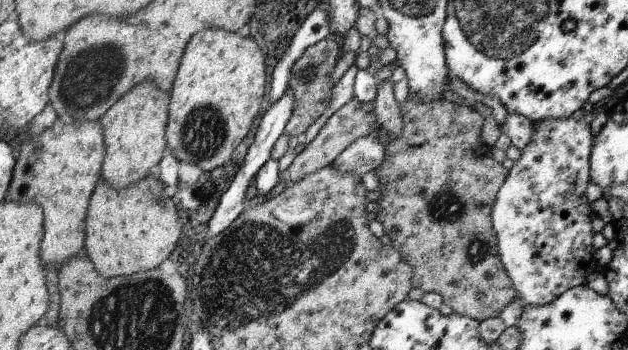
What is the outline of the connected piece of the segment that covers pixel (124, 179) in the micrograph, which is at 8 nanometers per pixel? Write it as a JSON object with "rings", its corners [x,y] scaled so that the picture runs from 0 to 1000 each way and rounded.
{"rings":[[[228,231],[215,257],[209,254],[205,269],[193,277],[170,320],[159,337],[169,394],[170,440],[169,469],[164,471],[166,520],[185,540],[197,540],[218,517],[228,514],[242,491],[244,474],[250,477],[263,434],[263,360],[269,360],[271,266],[256,257],[247,237]]]}

